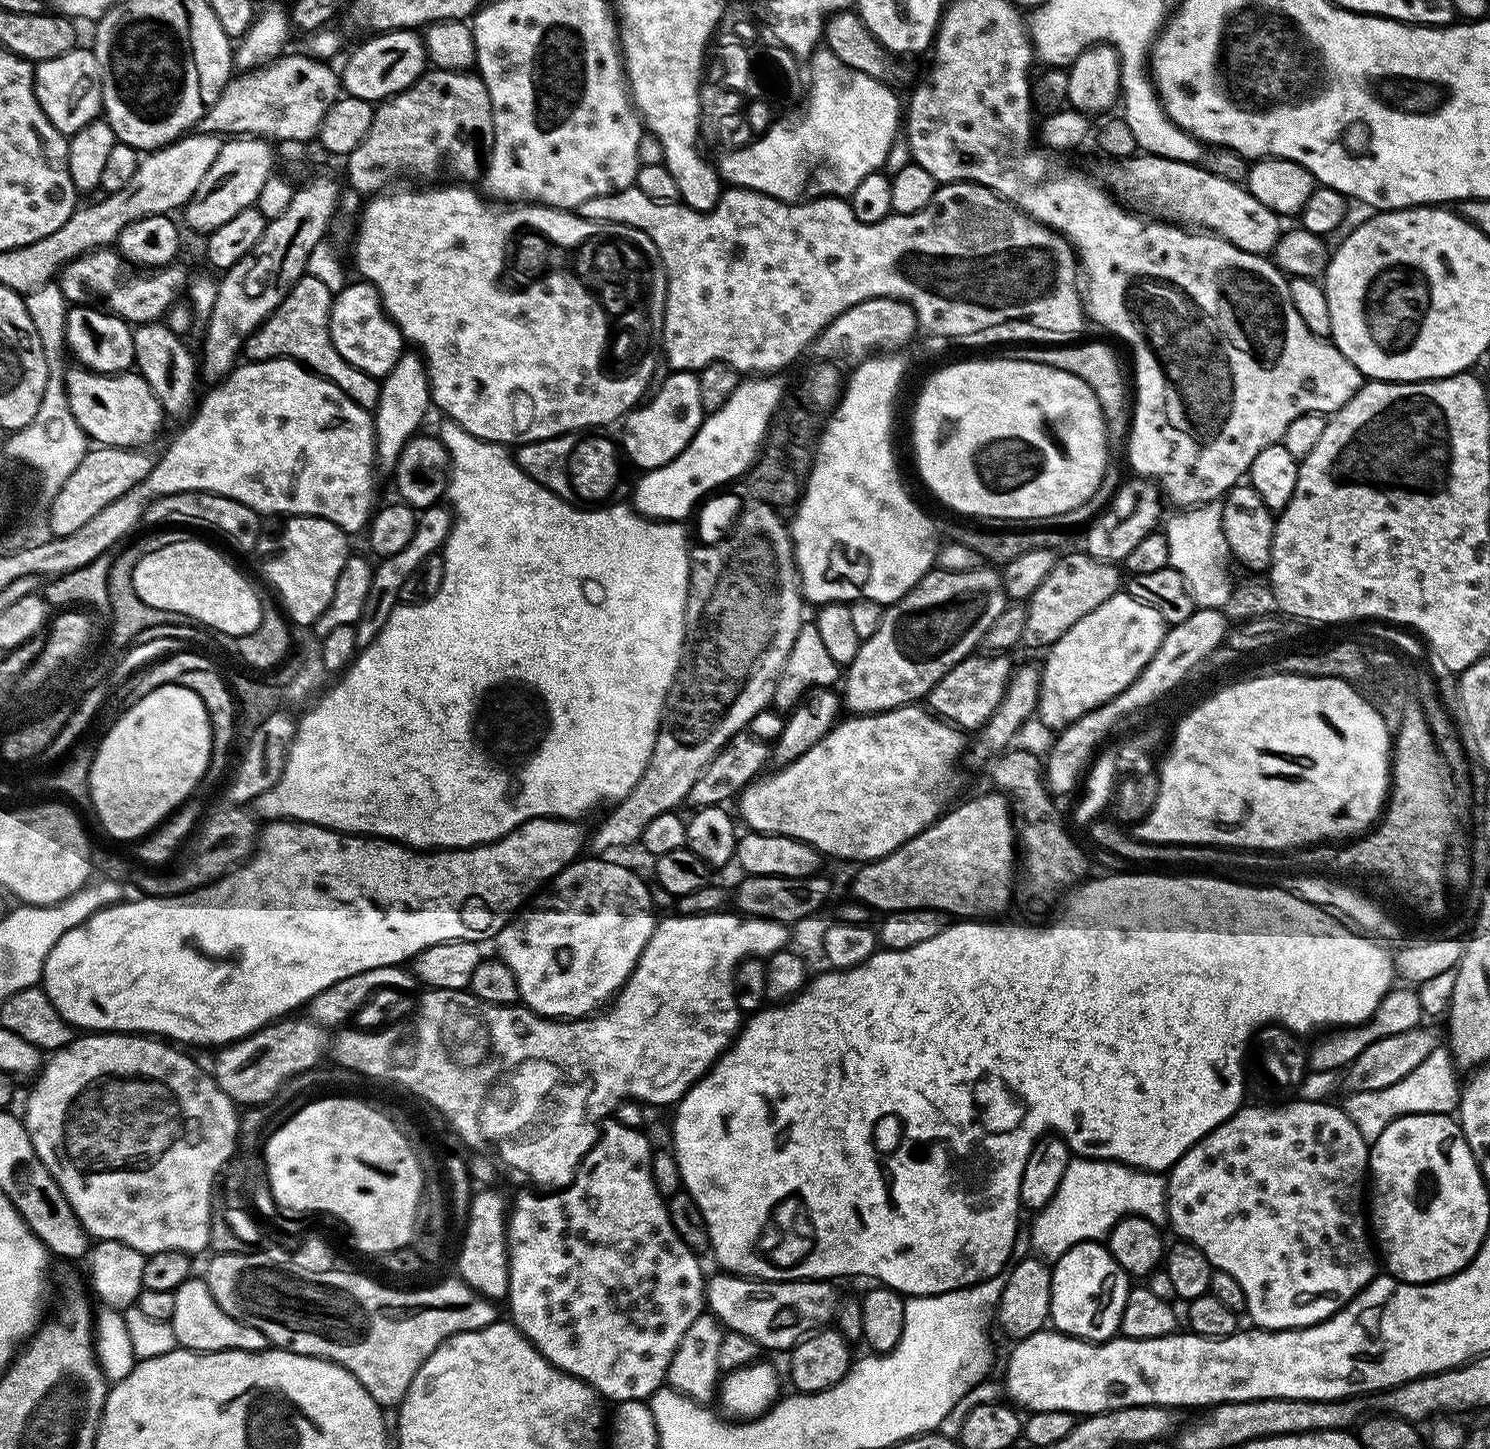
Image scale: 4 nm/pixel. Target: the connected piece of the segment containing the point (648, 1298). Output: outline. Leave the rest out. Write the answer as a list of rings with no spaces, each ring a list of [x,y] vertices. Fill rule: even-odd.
[[[612,1118],[599,1129],[592,1148],[584,1156],[584,1161],[576,1170],[576,1179],[566,1188],[549,1191],[549,1196],[535,1196],[532,1192],[520,1192],[510,1204],[508,1214],[508,1294],[506,1305],[511,1323],[516,1329],[545,1356],[555,1368],[561,1368],[579,1380],[585,1380],[595,1388],[601,1397],[609,1396],[612,1402],[621,1400],[647,1401],[657,1388],[665,1383],[668,1367],[674,1358],[674,1350],[678,1350],[678,1342],[682,1342],[682,1334],[690,1327],[690,1322],[698,1318],[706,1308],[706,1275],[700,1269],[697,1253],[691,1252],[678,1238],[674,1226],[670,1222],[670,1214],[665,1197],[654,1186],[652,1177],[653,1145],[648,1145],[645,1134],[639,1128],[631,1128]]]

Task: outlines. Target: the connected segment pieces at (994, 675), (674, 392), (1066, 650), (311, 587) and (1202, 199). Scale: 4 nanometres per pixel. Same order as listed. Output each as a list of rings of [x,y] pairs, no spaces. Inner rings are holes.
[[[973,654],[958,662],[928,691],[926,704],[941,720],[961,729],[979,730],[988,723],[994,710],[1006,694],[1008,680],[1014,671],[1011,655],[1008,654]]]
[[[671,371],[658,394],[632,409],[623,419],[620,445],[635,467],[652,471],[668,464],[686,448],[705,415],[699,401],[698,374]]]
[[[1121,590],[1116,595],[1106,598],[1102,606],[1090,610],[1070,630],[1058,638],[1052,647],[1047,649],[1048,656],[1040,668],[1040,700],[1036,703],[1038,720],[1051,730],[1064,728],[1070,722],[1082,718],[1082,714],[1092,712],[1100,708],[1107,700],[1113,700],[1122,690],[1126,690],[1138,678],[1138,674],[1154,658],[1158,646],[1164,640],[1166,625],[1162,614],[1143,602],[1138,602],[1138,598],[1129,596],[1127,591]]]
[[[290,516],[283,522],[264,556],[264,576],[276,587],[287,619],[293,625],[312,626],[334,598],[334,585],[350,554],[349,537],[334,522],[320,516]]]
[[[1135,154],[1123,162],[1106,164],[1103,183],[1110,189],[1111,195],[1149,217],[1215,232],[1238,246],[1238,250],[1259,256],[1271,253],[1280,241],[1282,220],[1274,210],[1262,206],[1262,202],[1258,202],[1258,198],[1254,198],[1243,183],[1208,173],[1199,163]]]

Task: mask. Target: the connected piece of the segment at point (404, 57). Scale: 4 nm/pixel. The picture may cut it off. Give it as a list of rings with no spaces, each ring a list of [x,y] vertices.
[[[396,28],[372,34],[369,40],[362,41],[349,54],[339,78],[347,95],[379,102],[410,87],[419,76],[424,75],[429,64],[428,52],[421,33],[416,30]]]

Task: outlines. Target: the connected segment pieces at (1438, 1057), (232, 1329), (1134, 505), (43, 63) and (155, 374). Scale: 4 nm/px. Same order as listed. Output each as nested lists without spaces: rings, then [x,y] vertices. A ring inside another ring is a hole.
[[[1437,1046],[1416,1070],[1410,1070],[1402,1082],[1394,1082],[1394,1086],[1386,1086],[1386,1090],[1370,1090],[1369,1092],[1353,1092],[1342,1104],[1344,1113],[1358,1126],[1358,1134],[1366,1141],[1374,1141],[1390,1122],[1400,1116],[1422,1114],[1423,1112],[1443,1112],[1452,1114],[1457,1111],[1460,1102],[1461,1085],[1456,1084],[1458,1069],[1453,1063],[1452,1053],[1444,1046]]]
[[[189,1278],[173,1292],[174,1312],[170,1323],[179,1347],[189,1348],[192,1352],[225,1352],[226,1350],[261,1352],[269,1347],[266,1334],[262,1334],[262,1330],[254,1330],[254,1326],[226,1314],[226,1310],[222,1310],[222,1306],[214,1302],[214,1294],[210,1294],[207,1279],[196,1279]]]
[[[1136,478],[1133,481],[1133,484],[1125,483],[1116,489],[1110,501],[1110,510],[1101,512],[1095,520],[1091,521],[1087,529],[1089,532],[1084,536],[1083,547],[1088,555],[1096,560],[1124,561],[1126,554],[1130,554],[1132,545],[1142,542],[1144,533],[1153,531],[1161,523],[1162,496],[1157,485],[1144,478]]]
[[[83,46],[58,58],[41,60],[35,65],[36,97],[46,114],[46,118],[65,137],[71,138],[101,115],[104,99],[100,89],[100,78],[96,71],[96,53]]]
[[[157,322],[154,324],[138,324],[132,328],[132,341],[134,342],[135,371],[139,372],[141,378],[154,390],[154,398],[164,407],[169,417],[184,416],[191,417],[198,407],[198,392],[196,396],[196,376],[198,380],[198,360],[192,357],[190,349],[184,345],[185,337],[179,332],[170,330],[167,323]]]

